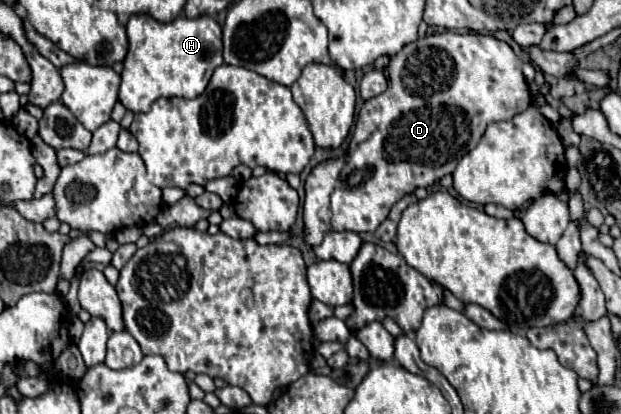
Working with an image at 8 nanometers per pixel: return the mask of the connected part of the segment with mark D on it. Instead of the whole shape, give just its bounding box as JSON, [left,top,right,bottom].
[304,31,532,247]

